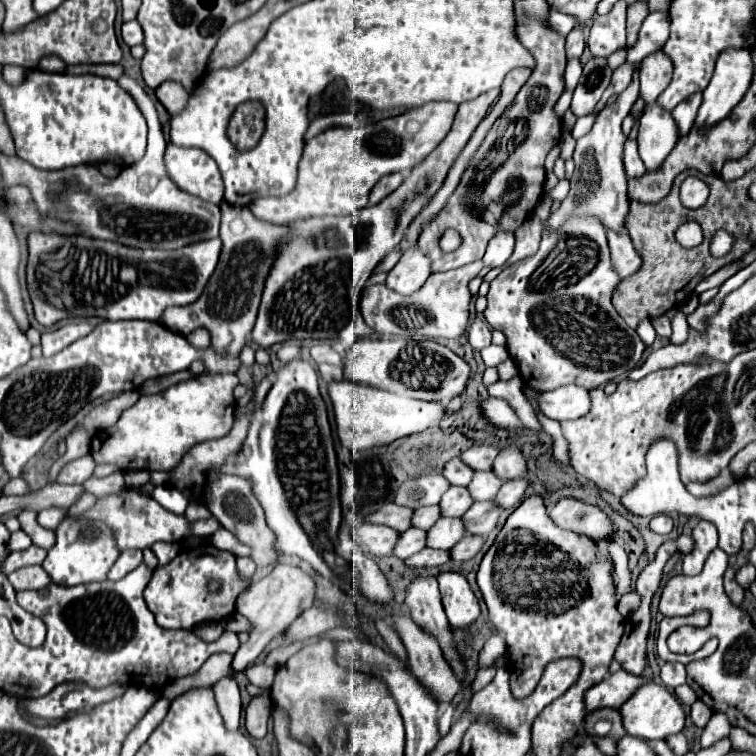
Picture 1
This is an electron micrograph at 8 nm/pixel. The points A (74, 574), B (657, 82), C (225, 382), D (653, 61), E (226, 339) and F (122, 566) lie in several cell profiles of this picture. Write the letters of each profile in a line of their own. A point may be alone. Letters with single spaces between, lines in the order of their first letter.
A
B D
C
E
F

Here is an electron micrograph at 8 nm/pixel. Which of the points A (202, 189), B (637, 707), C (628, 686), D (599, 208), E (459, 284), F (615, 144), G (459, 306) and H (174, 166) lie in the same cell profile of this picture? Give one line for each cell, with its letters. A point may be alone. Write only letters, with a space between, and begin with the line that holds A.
A H
B
C
D F
E G

